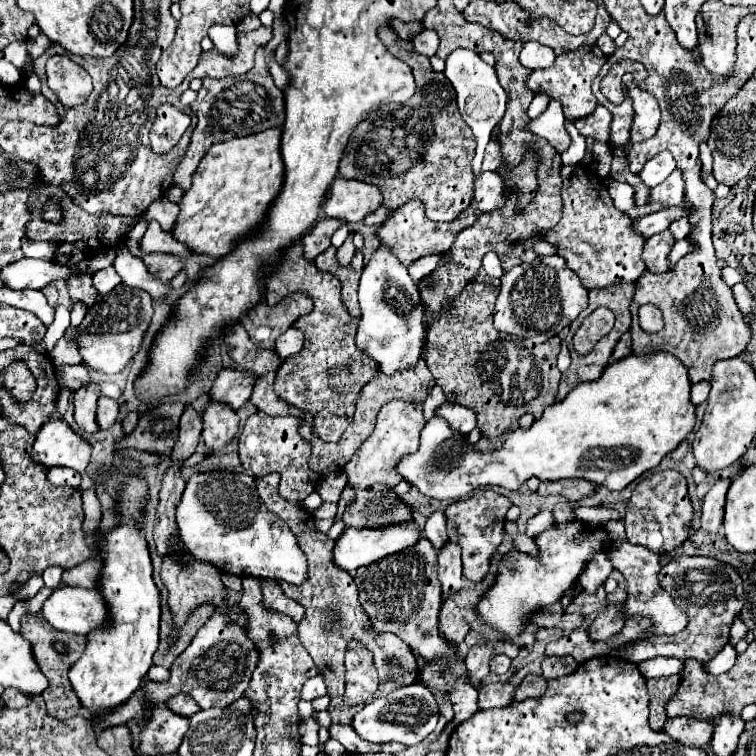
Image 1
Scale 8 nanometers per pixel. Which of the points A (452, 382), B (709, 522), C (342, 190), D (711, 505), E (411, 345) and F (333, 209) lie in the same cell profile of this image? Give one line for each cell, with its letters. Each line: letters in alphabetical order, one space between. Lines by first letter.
A
B D
C F
E

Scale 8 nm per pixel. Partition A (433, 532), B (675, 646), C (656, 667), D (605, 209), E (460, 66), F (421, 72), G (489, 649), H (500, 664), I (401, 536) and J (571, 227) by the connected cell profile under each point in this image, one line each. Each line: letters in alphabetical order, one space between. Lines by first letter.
A
B
C
D J
E
F
G
H
I

